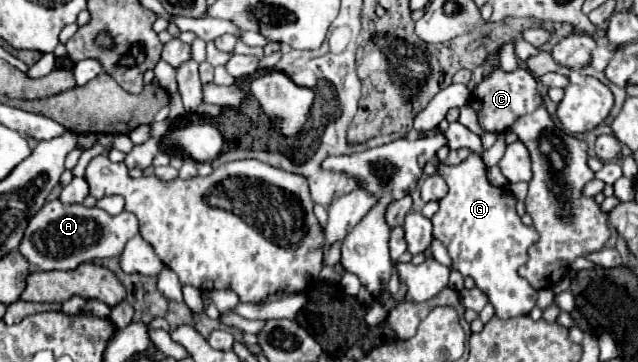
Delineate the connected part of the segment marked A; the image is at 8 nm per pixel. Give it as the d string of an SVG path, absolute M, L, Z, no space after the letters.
M51 200L29 220L19 252L37 270L73 270L81 262L119 256L137 230L137 218L129 212L111 216L97 206L85 208L83 204L61 204L59 200Z

